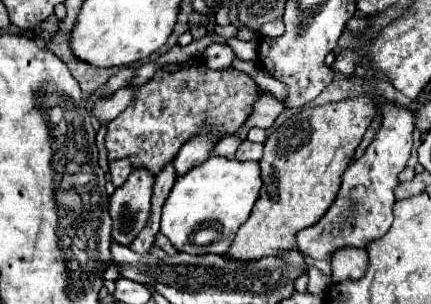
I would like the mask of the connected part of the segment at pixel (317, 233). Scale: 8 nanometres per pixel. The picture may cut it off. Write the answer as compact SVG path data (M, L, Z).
M380 105L384 107L382 129L376 133L374 141L368 145L366 153L356 159L342 175L340 191L324 213L324 217L308 229L296 235L298 251L318 259L330 259L342 247L366 249L372 241L380 239L394 221L392 207L396 203L394 189L398 187L398 173L406 169L412 151L414 135L414 115L400 105Z

